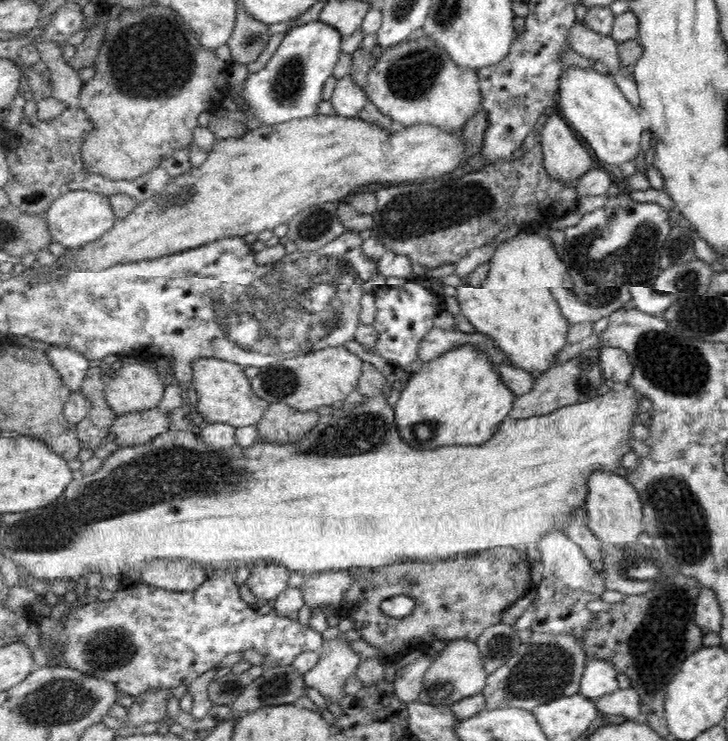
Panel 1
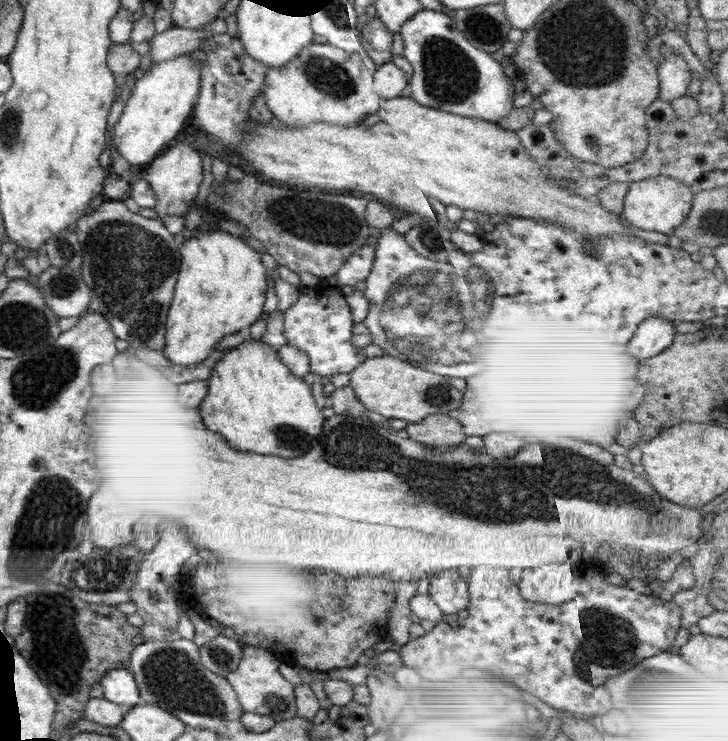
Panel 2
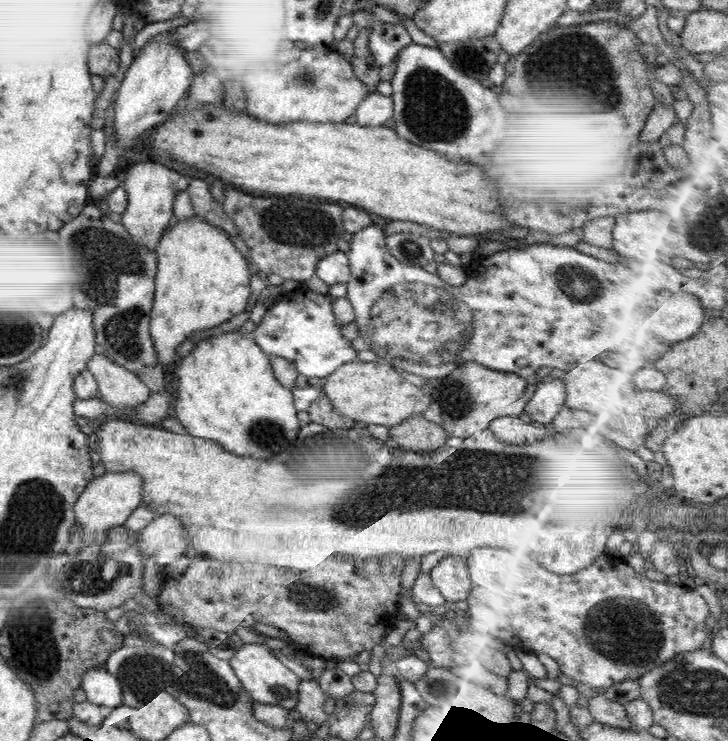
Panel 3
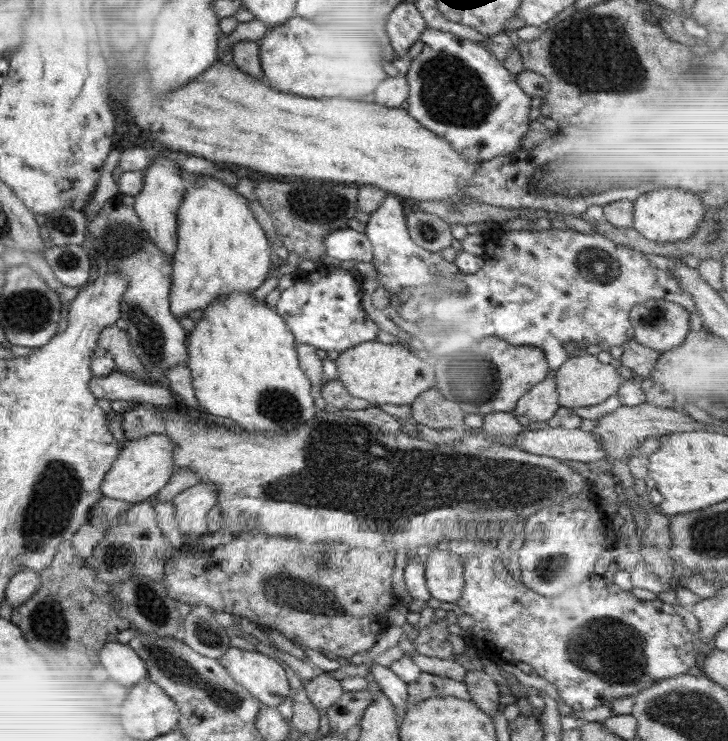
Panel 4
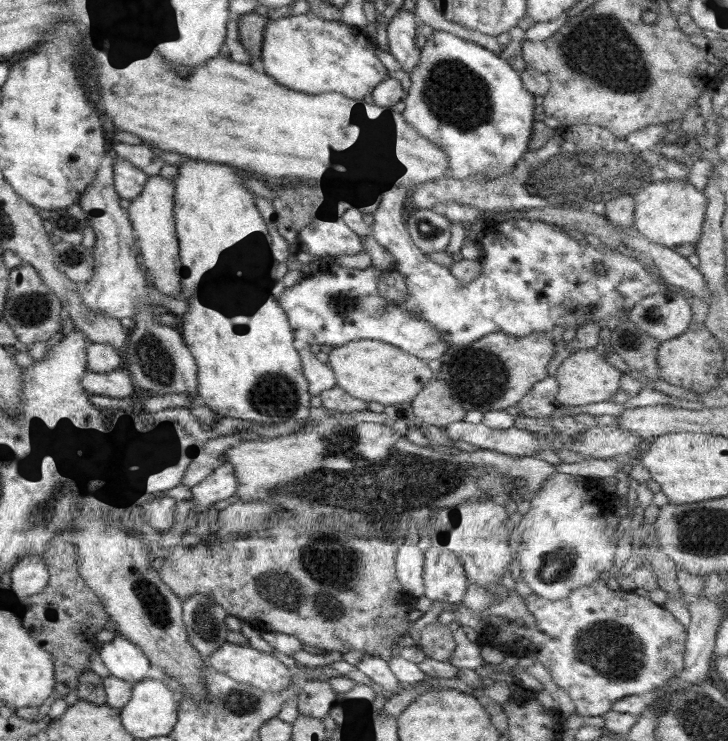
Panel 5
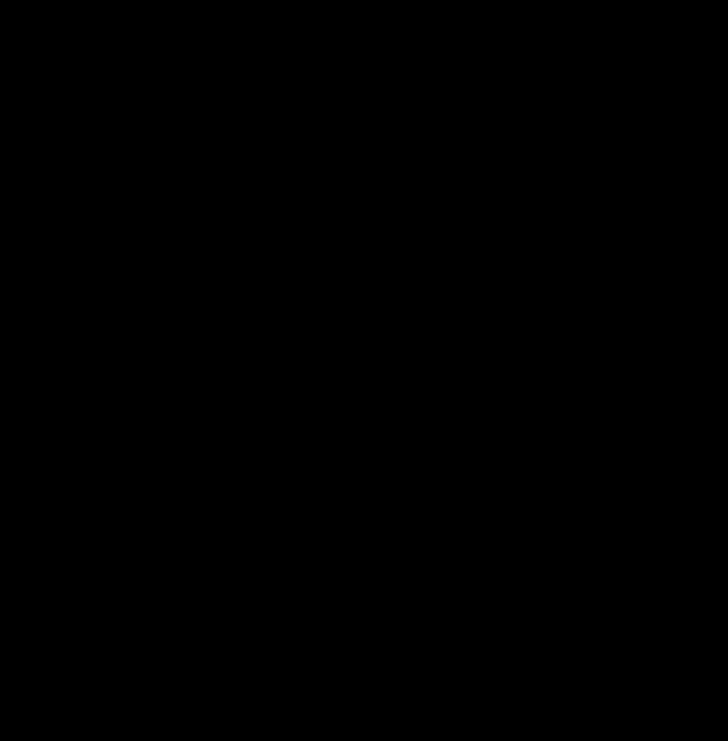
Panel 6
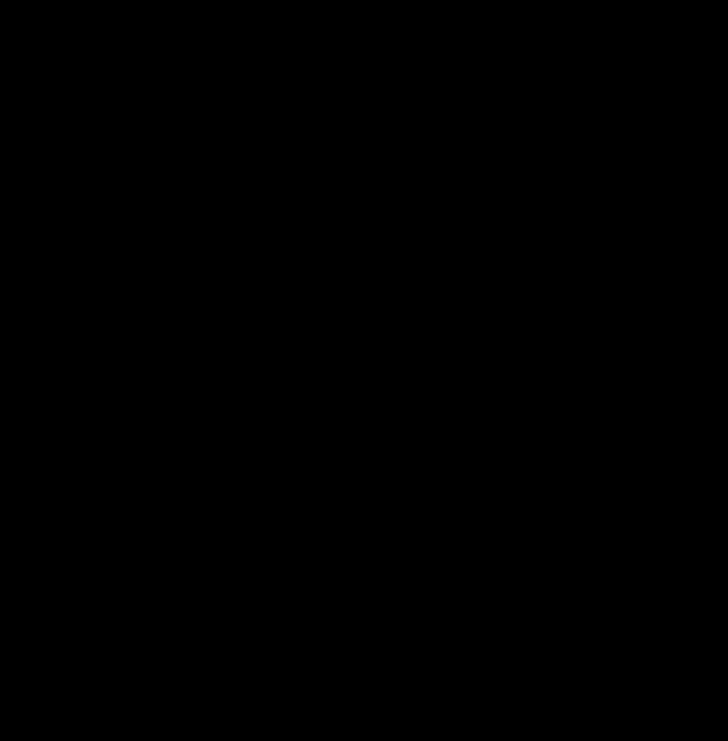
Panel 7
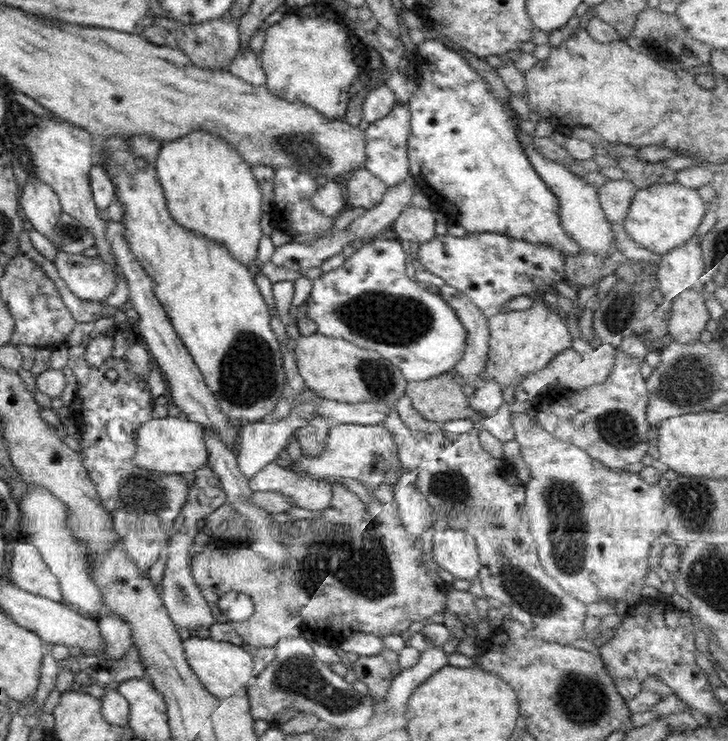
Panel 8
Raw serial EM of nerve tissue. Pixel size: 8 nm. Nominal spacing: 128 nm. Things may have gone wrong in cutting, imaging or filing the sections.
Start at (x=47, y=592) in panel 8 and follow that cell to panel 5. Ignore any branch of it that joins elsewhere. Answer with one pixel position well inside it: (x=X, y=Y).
(x=30, y=575)

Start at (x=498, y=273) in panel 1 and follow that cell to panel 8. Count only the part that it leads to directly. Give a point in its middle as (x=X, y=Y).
(x=207, y=190)

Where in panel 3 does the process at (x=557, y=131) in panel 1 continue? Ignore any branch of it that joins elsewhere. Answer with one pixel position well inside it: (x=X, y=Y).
(x=150, y=188)

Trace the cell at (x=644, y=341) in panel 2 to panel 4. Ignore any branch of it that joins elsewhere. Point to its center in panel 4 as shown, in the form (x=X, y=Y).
(x=661, y=325)

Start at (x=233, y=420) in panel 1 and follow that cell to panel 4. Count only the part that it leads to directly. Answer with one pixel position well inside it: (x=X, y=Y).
(x=490, y=376)

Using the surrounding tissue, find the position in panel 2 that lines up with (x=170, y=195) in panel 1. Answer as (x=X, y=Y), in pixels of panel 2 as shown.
(x=566, y=182)

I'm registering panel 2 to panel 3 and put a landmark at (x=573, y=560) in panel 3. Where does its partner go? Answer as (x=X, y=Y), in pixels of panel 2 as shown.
(x=560, y=591)

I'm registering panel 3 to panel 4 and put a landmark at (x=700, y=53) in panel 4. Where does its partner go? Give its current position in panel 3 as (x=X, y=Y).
(x=683, y=72)

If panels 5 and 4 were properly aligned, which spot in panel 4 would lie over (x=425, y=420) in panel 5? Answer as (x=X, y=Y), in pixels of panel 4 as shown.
(x=425, y=420)

